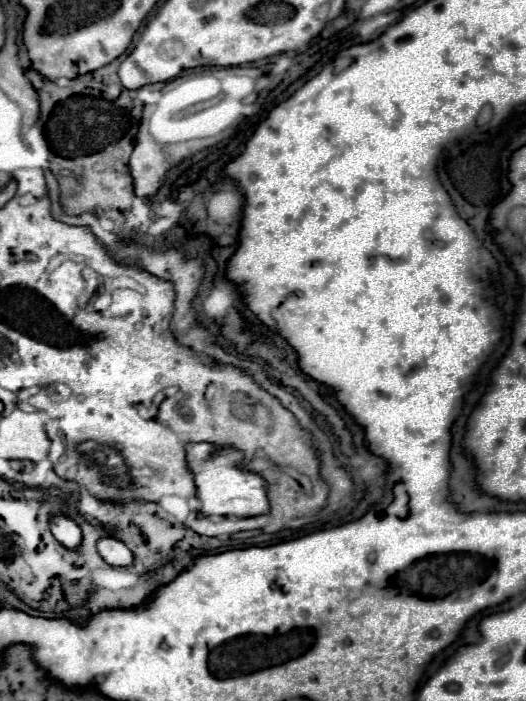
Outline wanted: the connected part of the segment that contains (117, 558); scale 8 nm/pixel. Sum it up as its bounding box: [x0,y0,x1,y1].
[97,538,133,566]

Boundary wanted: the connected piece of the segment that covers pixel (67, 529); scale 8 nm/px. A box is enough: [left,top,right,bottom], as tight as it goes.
[51,516,83,550]

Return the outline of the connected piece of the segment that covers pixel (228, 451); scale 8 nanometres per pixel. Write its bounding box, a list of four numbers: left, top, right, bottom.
[185,442,269,518]

